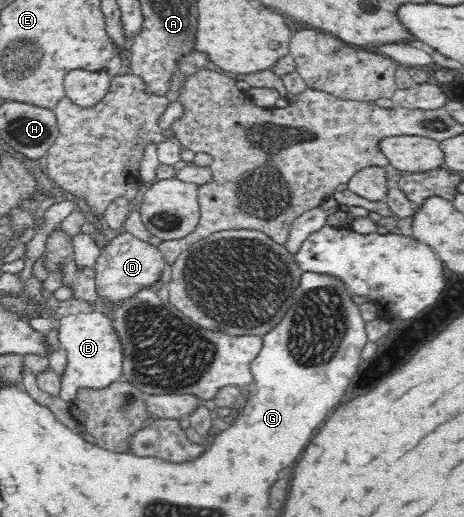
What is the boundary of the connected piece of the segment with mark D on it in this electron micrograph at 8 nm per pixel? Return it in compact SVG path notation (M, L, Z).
M124 232L115 236L107 244L101 245L100 256L92 267L95 273L97 298L112 304L123 303L132 299L144 289L149 289L162 278L168 264L163 253L152 242L140 241L131 233Z

